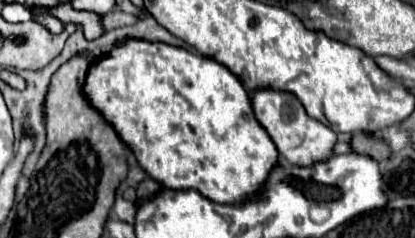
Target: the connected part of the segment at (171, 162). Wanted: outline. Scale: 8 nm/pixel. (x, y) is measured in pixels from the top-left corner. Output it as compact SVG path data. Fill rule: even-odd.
M128 39L114 47L108 57L92 63L84 93L134 151L140 167L166 189L196 189L216 203L240 205L240 201L248 201L264 185L272 165L278 165L278 149L256 121L250 93L240 79L218 61L182 47Z

